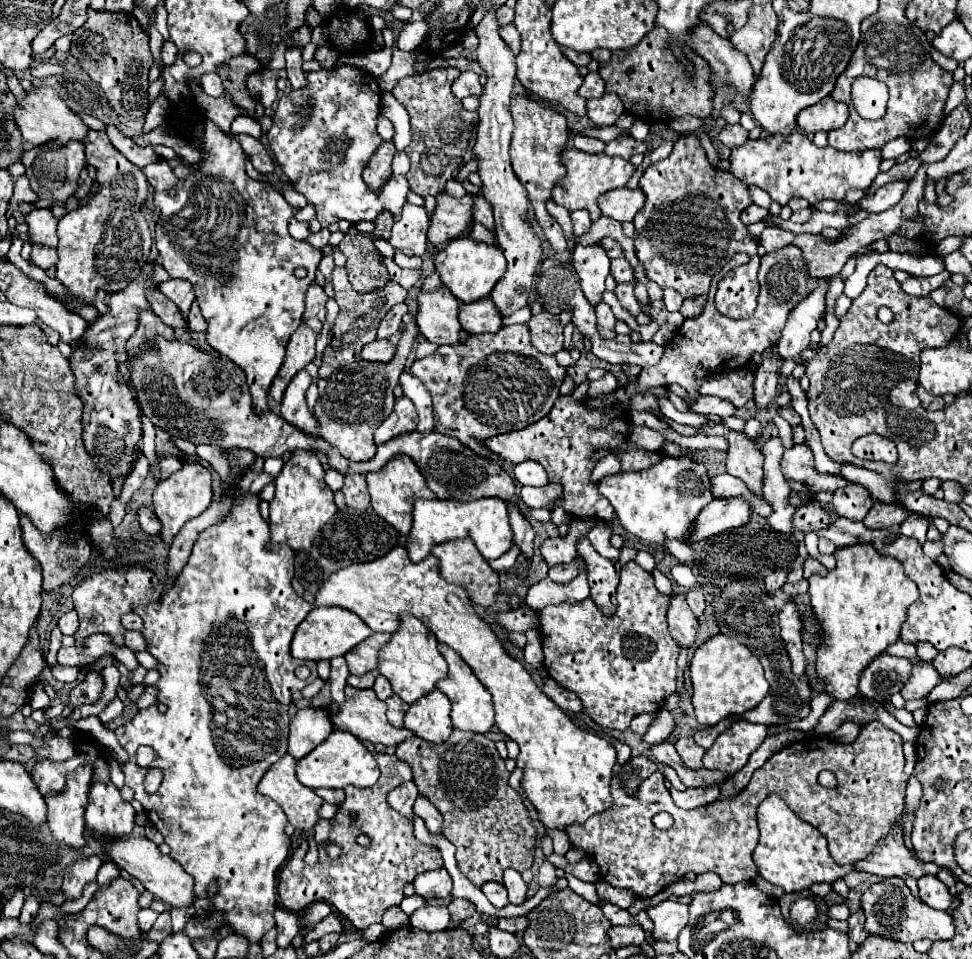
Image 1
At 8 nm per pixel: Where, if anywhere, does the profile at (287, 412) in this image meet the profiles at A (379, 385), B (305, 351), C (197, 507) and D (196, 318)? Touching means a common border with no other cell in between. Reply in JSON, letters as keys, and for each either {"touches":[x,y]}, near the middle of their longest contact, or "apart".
{"A":{"touches":[318,423]},"B":{"touches":[287,385]},"C":"apart","D":"apart"}

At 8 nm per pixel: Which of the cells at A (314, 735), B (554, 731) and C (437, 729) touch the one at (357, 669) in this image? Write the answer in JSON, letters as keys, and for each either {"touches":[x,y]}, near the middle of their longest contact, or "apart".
{"A":"apart","B":{"touches":[382,632]},"C":"apart"}

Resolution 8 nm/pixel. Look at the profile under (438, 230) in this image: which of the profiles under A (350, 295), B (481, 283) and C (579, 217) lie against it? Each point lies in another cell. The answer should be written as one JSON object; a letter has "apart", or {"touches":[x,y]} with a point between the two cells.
{"A":"apart","B":{"touches":[449,242]},"C":"apart"}

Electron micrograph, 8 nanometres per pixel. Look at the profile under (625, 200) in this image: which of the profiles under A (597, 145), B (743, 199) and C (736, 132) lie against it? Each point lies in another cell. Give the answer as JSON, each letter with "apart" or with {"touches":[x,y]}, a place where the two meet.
{"A":"apart","B":{"touches":[642,203]},"C":"apart"}

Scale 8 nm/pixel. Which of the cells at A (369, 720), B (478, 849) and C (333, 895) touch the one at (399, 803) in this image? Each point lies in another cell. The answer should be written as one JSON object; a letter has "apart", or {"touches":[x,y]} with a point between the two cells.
{"A":"apart","B":{"touches":[416,785]},"C":{"touches":[393,807]}}

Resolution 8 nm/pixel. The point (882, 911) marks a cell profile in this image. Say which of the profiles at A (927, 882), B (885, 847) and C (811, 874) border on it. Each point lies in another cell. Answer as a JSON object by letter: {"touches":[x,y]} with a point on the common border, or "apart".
{"A":{"touches":[932,907]},"B":{"touches":[894,876]},"C":"apart"}

